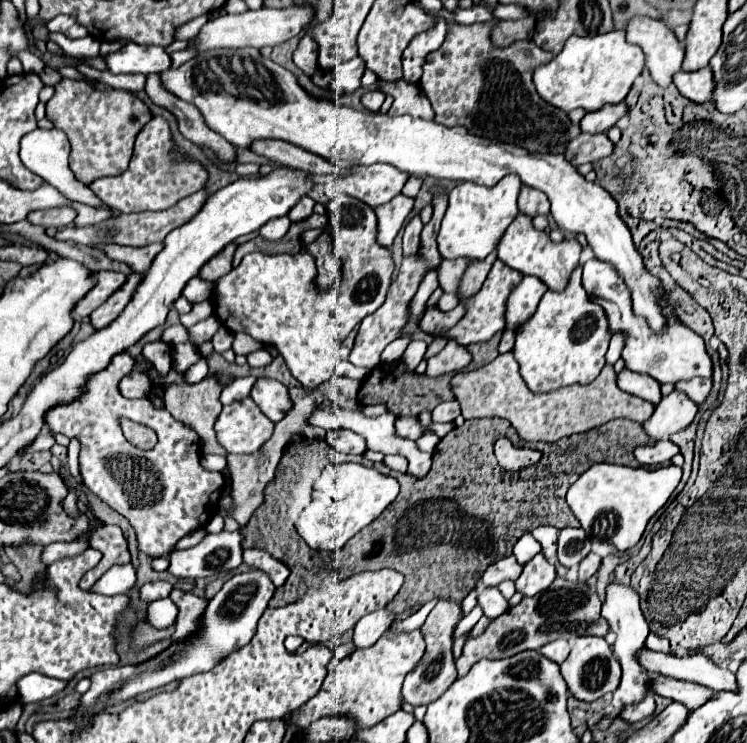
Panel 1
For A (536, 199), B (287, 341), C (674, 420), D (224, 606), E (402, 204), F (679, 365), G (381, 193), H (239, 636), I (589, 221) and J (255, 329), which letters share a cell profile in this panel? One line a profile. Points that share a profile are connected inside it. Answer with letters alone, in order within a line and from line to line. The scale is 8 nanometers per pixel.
A
B J
C
D H
E
F
G
I

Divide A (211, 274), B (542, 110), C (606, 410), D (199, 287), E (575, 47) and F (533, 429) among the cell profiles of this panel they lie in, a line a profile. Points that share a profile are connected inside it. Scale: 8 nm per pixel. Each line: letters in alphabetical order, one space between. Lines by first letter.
A
B
C F
D
E

